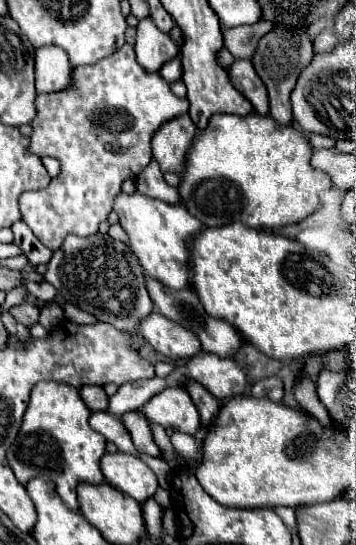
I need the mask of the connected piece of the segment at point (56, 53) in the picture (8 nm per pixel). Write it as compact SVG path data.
M60 47L36 49L36 93L52 93L70 83L72 67Z

